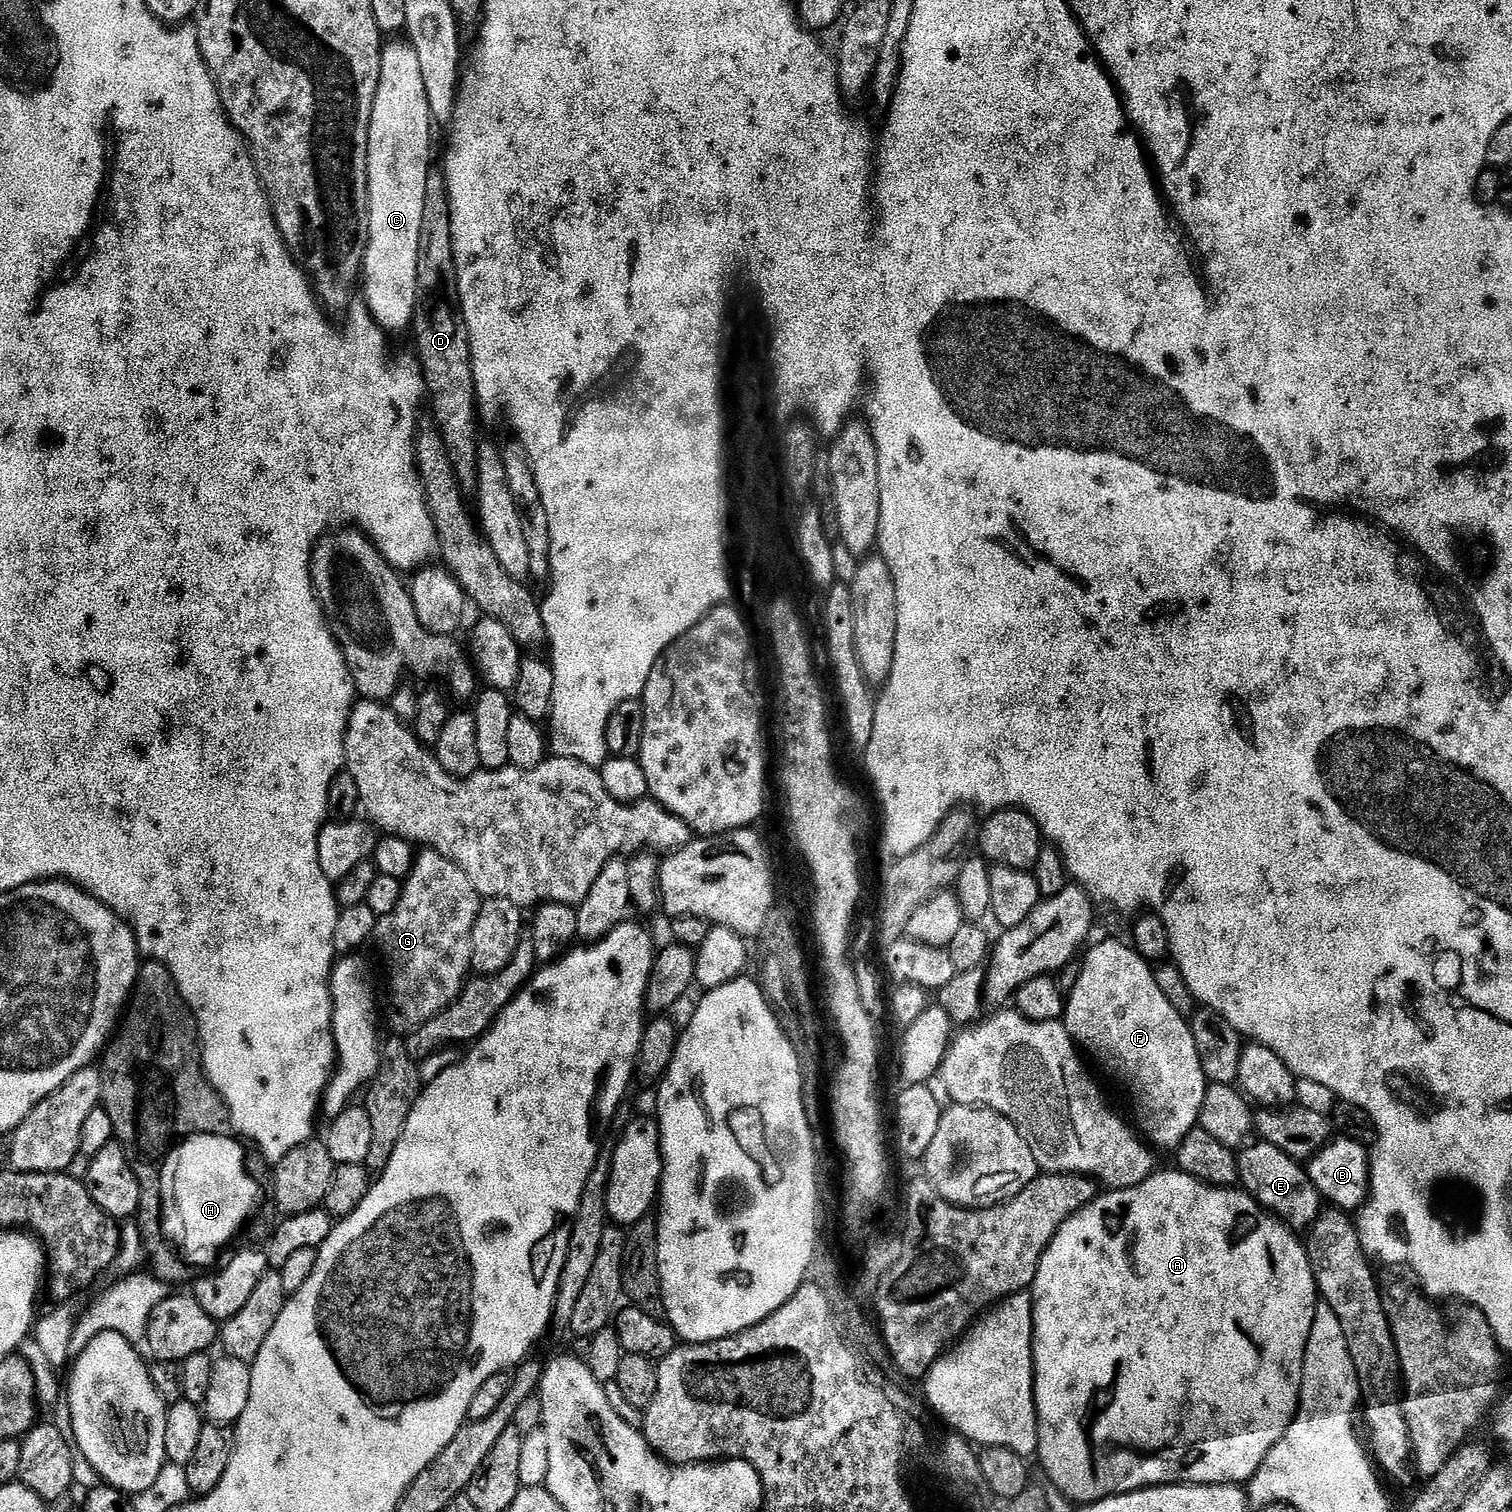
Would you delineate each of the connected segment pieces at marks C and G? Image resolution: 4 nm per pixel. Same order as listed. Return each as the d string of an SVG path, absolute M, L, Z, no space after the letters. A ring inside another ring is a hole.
M404 40L387 43L380 57L379 86L368 131L368 249L364 251L362 300L385 333L407 333L418 299L418 254L434 126L422 66L411 44Z
M435 850L421 853L415 857L411 872L403 881L404 893L398 906L389 916L377 919L374 937L374 944L380 947L380 956L388 971L388 1020L394 1031L403 1034L411 1034L430 1022L464 991L464 979L470 976L472 967L472 931L482 903L480 893L455 862Z

